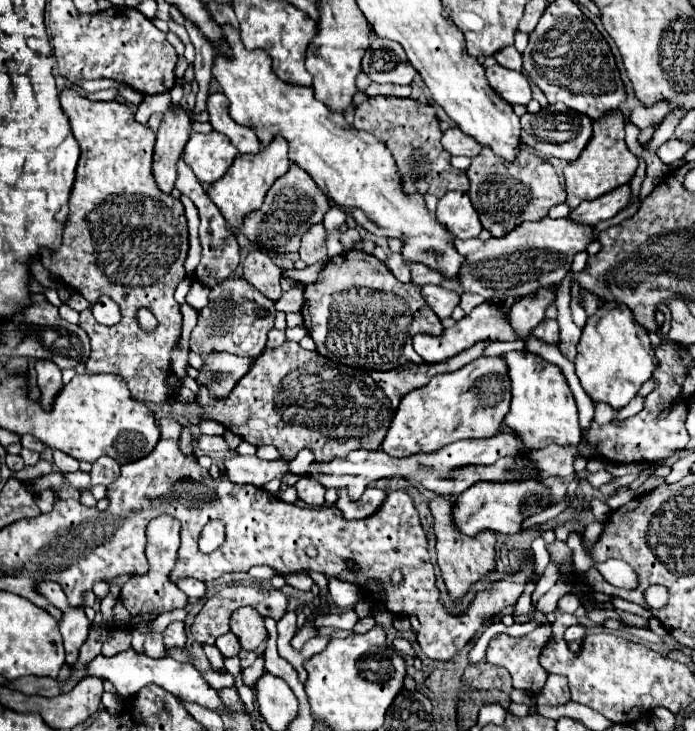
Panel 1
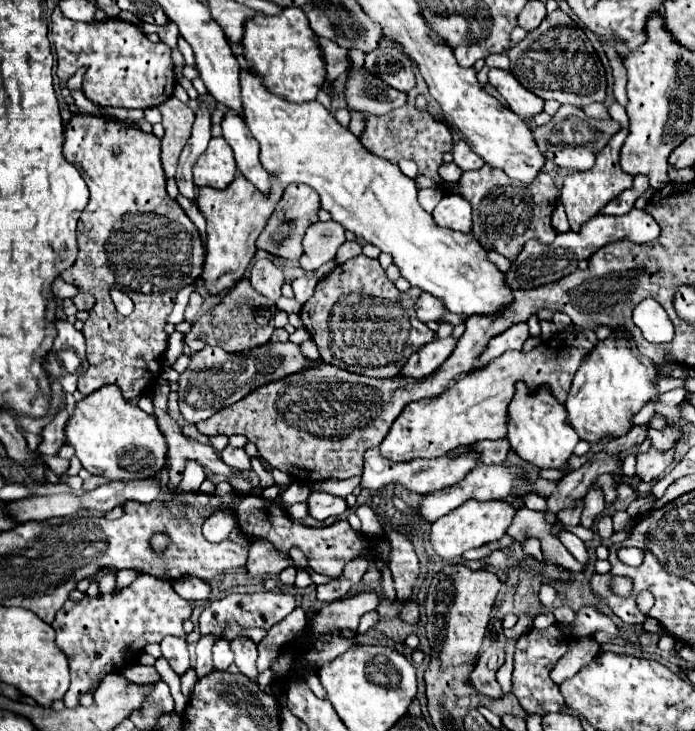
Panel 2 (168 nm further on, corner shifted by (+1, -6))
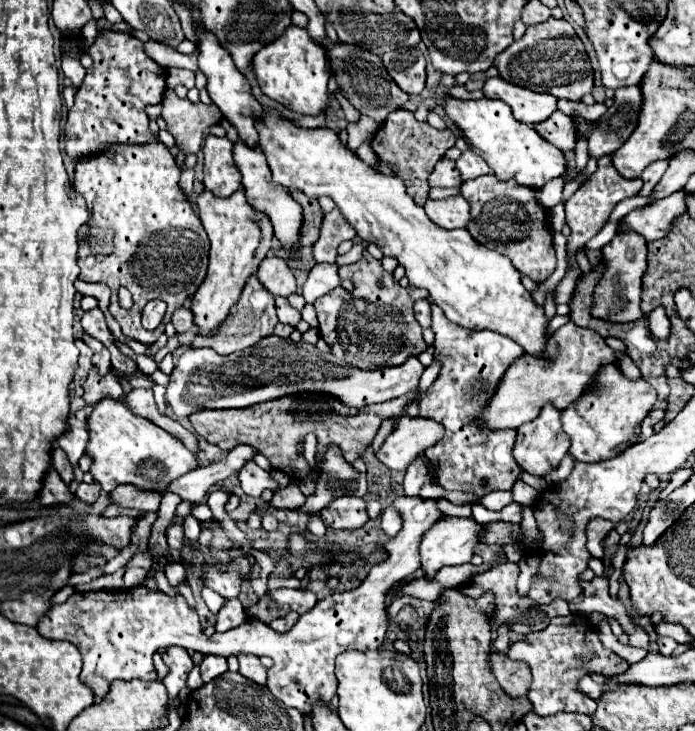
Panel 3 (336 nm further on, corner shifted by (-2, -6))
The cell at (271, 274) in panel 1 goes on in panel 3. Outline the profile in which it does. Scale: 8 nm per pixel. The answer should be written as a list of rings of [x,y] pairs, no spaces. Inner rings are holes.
[[[266,257],[258,267],[258,279],[260,283],[272,293],[280,297],[288,297],[296,293],[296,279],[290,271],[288,263],[282,257]]]

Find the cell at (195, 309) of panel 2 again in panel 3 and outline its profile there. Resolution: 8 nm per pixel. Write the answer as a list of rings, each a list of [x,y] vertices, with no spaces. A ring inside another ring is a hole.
[[[186,307],[176,309],[174,315],[172,315],[172,325],[176,327],[176,333],[178,333],[178,335],[190,331],[190,329],[192,329],[192,313],[190,313]]]

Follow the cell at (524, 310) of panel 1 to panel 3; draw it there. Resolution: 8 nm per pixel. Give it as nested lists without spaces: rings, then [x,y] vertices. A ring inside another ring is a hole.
[[[432,305],[432,331],[436,333],[434,341],[434,359],[440,363],[440,373],[432,387],[426,391],[426,395],[420,401],[420,417],[428,417],[444,427],[444,439],[440,443],[428,447],[424,453],[428,463],[432,465],[432,481],[438,483],[446,491],[472,491],[476,501],[480,501],[486,493],[498,491],[498,489],[512,489],[512,485],[520,477],[520,467],[512,457],[512,447],[516,439],[516,429],[508,431],[484,431],[476,419],[484,413],[484,407],[488,405],[488,399],[492,399],[492,391],[496,391],[500,379],[504,377],[504,371],[524,355],[522,347],[516,345],[512,339],[506,339],[504,335],[492,333],[492,331],[468,331],[452,321],[446,319],[444,311],[440,311],[438,305]]]

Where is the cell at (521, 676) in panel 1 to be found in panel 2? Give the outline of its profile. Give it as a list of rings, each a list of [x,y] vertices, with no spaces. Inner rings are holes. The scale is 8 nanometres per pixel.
[[[555,625],[547,627],[547,631],[529,631],[515,641],[515,669],[513,669],[513,687],[511,693],[519,699],[521,707],[529,713],[545,715],[549,711],[559,711],[563,705],[563,697],[559,687],[549,679],[549,671],[567,651],[567,633],[557,629]]]

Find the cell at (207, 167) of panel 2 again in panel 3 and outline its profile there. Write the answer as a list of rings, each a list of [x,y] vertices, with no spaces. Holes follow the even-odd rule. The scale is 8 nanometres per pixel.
[[[208,135],[204,141],[204,187],[216,197],[228,197],[242,187],[242,175],[232,159],[228,137]]]

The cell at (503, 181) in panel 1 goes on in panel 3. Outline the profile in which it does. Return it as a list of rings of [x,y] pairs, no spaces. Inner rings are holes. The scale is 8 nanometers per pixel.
[[[488,173],[472,181],[464,181],[460,193],[470,203],[470,223],[466,229],[480,245],[506,255],[522,275],[536,283],[554,273],[556,255],[550,223],[544,217],[544,207],[536,201],[534,189],[512,181],[500,181],[496,175]]]

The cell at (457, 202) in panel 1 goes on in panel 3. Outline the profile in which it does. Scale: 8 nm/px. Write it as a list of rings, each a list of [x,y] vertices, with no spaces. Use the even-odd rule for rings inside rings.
[[[462,195],[446,197],[446,199],[428,199],[424,205],[426,215],[444,229],[456,229],[466,227],[470,213],[468,213],[468,201]]]

